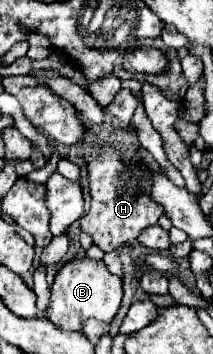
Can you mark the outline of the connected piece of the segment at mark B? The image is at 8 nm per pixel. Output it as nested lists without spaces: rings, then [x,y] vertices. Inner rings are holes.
[[[84,257],[82,261],[68,261],[52,283],[52,299],[46,309],[48,319],[62,331],[82,331],[88,319],[110,323],[120,309],[122,301],[122,279],[112,275],[102,261]]]

